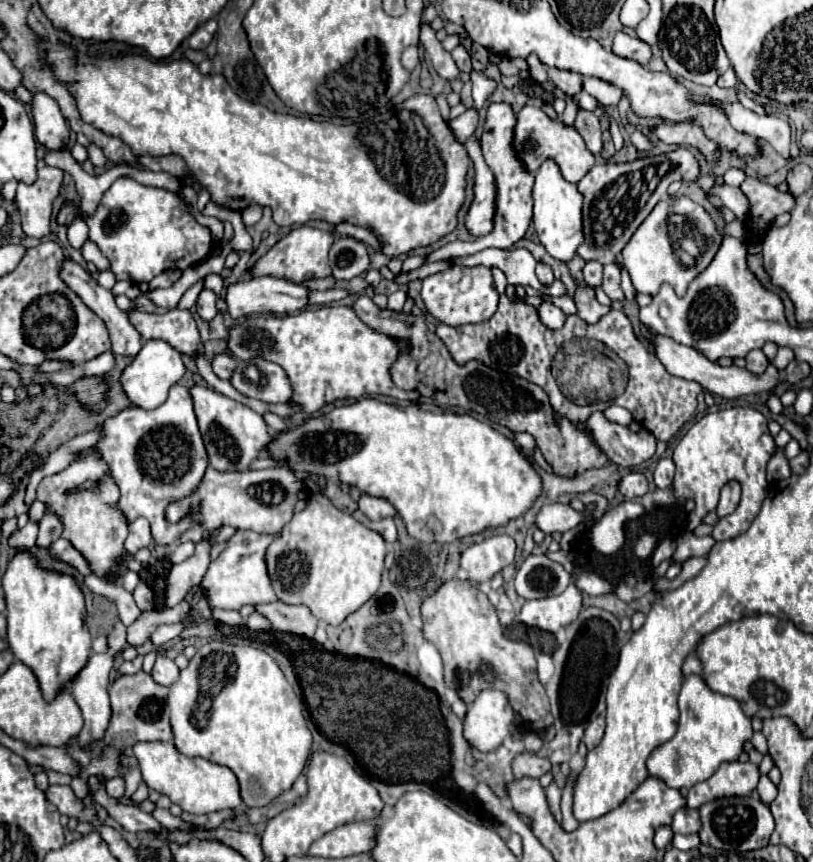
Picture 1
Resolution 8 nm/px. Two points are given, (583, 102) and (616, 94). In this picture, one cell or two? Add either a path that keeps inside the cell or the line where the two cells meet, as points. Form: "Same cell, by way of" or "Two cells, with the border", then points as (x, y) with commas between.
Two cells, with the border (583, 90), (586, 90), (590, 95), (592, 95), (592, 97), (595, 97), (598, 100), (599, 104)

